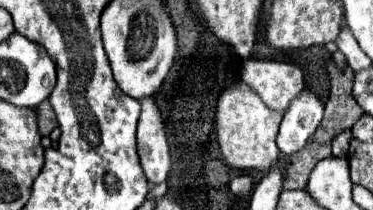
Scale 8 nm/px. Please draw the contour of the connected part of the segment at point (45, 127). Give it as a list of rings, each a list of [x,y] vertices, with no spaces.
[[[44,100],[40,106],[36,106],[36,112],[38,112],[38,128],[40,128],[40,134],[42,136],[48,136],[58,126],[56,114],[54,114],[50,102]]]

